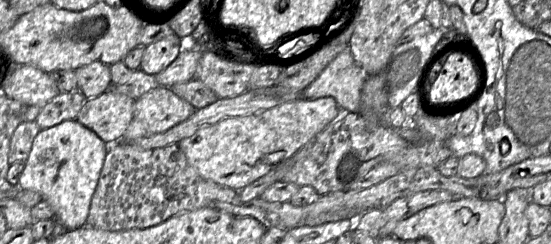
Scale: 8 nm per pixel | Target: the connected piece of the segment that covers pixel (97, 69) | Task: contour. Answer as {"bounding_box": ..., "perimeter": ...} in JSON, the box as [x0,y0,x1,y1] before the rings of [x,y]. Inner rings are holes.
{"bounding_box":[75,61,111,99],"perimeter":[[[100,61],[82,66],[75,70],[77,76],[77,90],[86,99],[97,97],[111,86],[110,66]]]}

